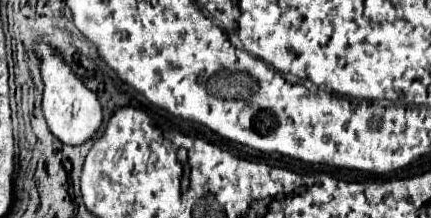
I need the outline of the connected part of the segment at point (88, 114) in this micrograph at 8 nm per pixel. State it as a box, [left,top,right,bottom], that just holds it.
[36,41,102,145]

